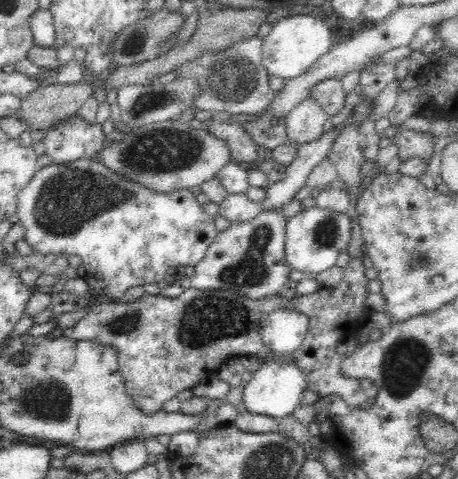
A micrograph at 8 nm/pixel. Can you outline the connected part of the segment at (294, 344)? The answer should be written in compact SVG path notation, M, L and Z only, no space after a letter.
M294 309L272 311L261 318L261 340L272 351L270 358L263 359L260 369L244 384L243 403L247 412L262 414L278 420L292 415L301 405L301 398L308 390L308 379L302 368L296 365L293 354L301 347L308 328L308 318Z

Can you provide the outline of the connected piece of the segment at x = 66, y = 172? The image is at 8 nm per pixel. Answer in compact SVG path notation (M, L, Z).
M77 158L72 162L52 163L46 161L34 174L34 177L28 182L22 190L19 191L16 198L17 204L15 208L15 215L18 218L18 222L25 228L26 243L32 246L32 254L66 254L66 255L78 255L83 262L85 268L85 275L83 276L88 282L90 287L88 298L90 303L95 302L94 297L100 296L100 294L106 294L110 298L114 298L116 301L120 301L126 297L126 290L132 288L132 286L142 286L144 284L154 284L159 280L165 280L163 275L168 268L173 266L196 266L200 262L201 258L204 258L204 252L212 242L214 242L215 236L219 233L214 225L213 217L208 215L202 209L202 205L196 201L196 197L190 192L189 189L180 189L170 191L169 193L160 193L156 191L150 191L150 189L136 183L134 181L127 180L118 174L115 174L112 170L109 170L102 161L92 158Z

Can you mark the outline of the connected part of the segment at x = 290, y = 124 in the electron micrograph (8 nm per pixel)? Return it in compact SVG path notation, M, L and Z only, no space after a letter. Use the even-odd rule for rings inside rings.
M303 100L285 116L287 140L299 145L316 140L325 131L328 117L314 100Z

